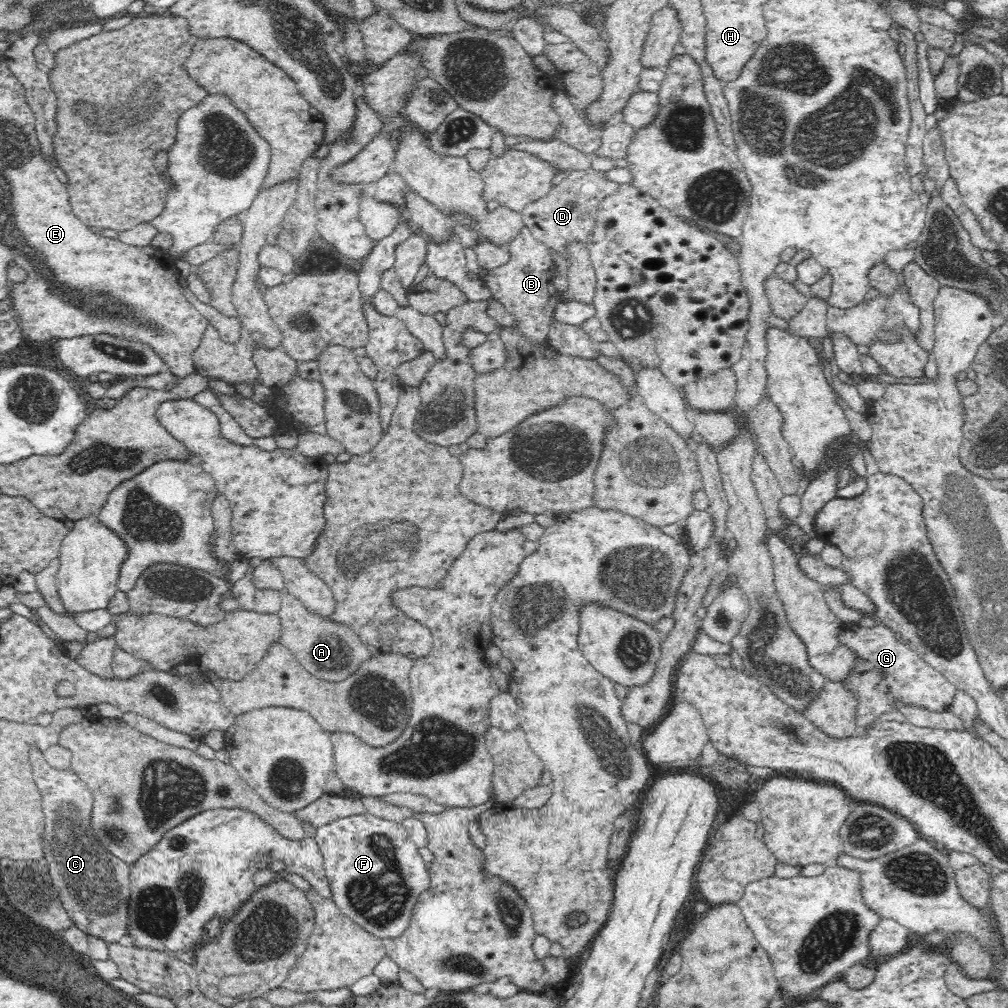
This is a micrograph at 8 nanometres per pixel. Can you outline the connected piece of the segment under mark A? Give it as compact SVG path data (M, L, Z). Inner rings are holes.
M283 592L280 610L277 612L282 628L280 642L288 647L295 659L315 677L329 682L346 680L364 662L368 650L352 627L330 621L309 611L298 597Z

